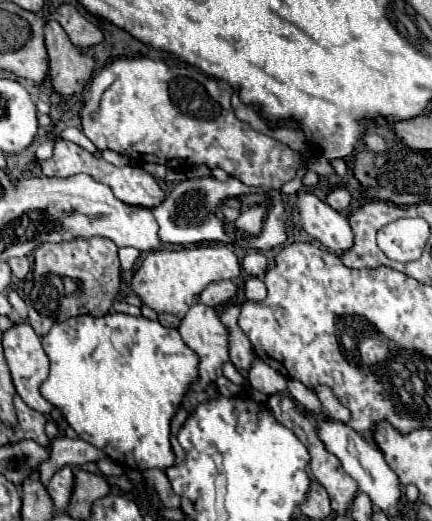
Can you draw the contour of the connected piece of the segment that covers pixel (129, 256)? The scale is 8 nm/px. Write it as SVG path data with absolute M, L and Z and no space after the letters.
M119 248L119 258L121 258L121 266L123 270L131 270L135 260L139 258L139 250L137 248Z

